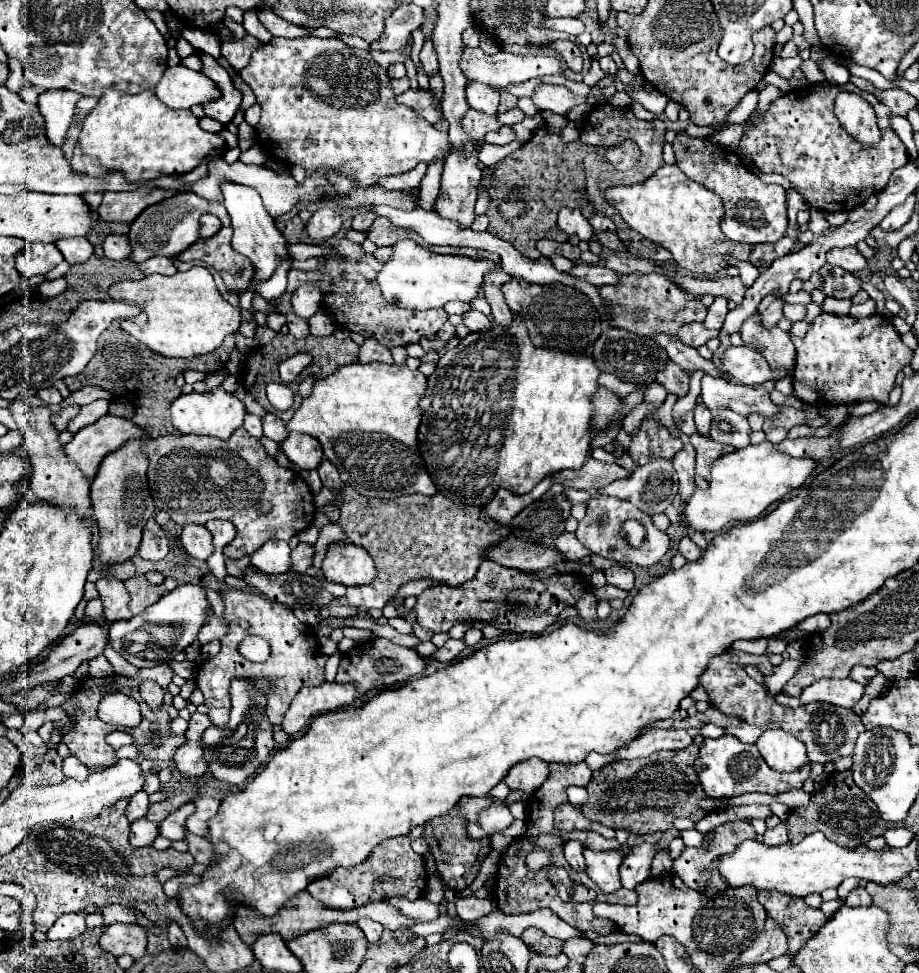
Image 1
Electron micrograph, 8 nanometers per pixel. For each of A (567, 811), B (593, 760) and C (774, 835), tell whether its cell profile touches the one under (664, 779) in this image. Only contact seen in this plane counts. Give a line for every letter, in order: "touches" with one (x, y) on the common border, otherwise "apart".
A: touches (595, 821)
B: touches (604, 765)
C: apart

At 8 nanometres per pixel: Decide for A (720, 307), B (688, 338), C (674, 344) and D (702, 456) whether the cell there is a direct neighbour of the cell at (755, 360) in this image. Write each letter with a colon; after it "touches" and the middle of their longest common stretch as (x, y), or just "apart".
A: apart
B: apart
C: touches (723, 372)
D: apart

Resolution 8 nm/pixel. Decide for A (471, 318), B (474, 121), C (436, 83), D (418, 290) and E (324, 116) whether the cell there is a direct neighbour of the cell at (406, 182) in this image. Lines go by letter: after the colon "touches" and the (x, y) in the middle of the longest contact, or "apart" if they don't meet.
A: apart
B: apart
C: apart
D: apart
E: touches (403, 172)

